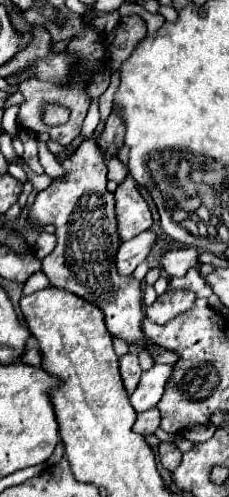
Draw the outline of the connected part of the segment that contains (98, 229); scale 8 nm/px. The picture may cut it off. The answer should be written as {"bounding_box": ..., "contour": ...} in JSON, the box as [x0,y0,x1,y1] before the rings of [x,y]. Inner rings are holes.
{"bounding_box":[31,140,153,352],"contour":[[[85,140],[77,152],[63,162],[63,166],[67,168],[67,180],[59,178],[53,180],[53,184],[39,192],[35,204],[31,206],[31,218],[45,222],[45,224],[53,224],[57,228],[55,236],[57,236],[57,244],[55,250],[51,254],[47,254],[41,260],[41,272],[49,278],[49,284],[67,292],[73,292],[81,298],[85,298],[87,302],[99,306],[105,312],[105,322],[107,322],[107,330],[111,332],[111,336],[125,340],[127,344],[135,344],[141,346],[143,350],[151,352],[153,342],[145,336],[143,332],[143,292],[141,292],[141,284],[133,278],[133,276],[119,276],[115,270],[115,250],[119,248],[119,236],[117,236],[117,222],[115,222],[115,200],[113,194],[107,190],[107,166],[103,162],[103,156],[99,152],[99,146],[93,140]]]}

